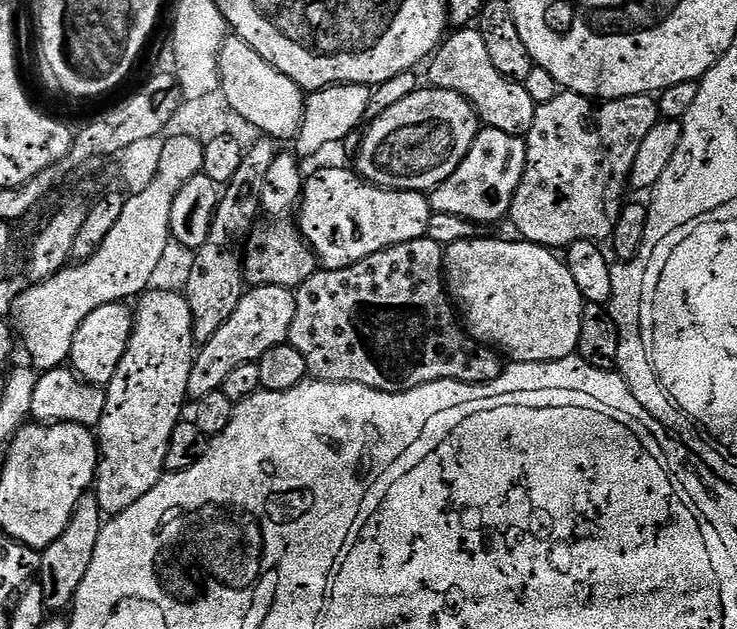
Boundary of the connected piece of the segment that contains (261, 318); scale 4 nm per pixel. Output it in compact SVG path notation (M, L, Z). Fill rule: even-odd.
M265 284L249 287L234 314L222 322L218 334L199 345L190 370L189 397L195 401L202 398L202 394L220 391L226 374L230 374L234 366L255 364L262 354L266 354L266 350L285 343L290 334L290 322L294 322L295 305L296 293L291 288Z

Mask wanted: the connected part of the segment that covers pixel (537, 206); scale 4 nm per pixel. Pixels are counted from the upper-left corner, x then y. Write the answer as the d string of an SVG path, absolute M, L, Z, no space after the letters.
M560 90L557 91L554 98L550 98L550 102L537 104L536 113L534 114L534 126L530 126L526 137L528 145L528 149L526 150L526 170L524 171L522 182L512 199L510 221L512 220L513 226L521 232L517 233L527 243L537 244L543 248L553 250L567 250L574 242L582 242L583 240L607 241L612 235L614 226L620 217L620 209L626 200L626 197L624 197L624 184L626 188L632 174L634 158L638 158L638 146L642 146L642 138L646 138L646 134L650 134L650 130L656 125L659 119L661 119L660 105L652 96L627 96L626 98L618 98L617 100L597 102L591 96L579 96L576 92Z

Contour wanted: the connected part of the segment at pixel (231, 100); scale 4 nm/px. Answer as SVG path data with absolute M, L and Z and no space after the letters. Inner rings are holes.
M235 34L227 35L220 50L218 60L218 70L220 78L219 91L222 99L229 108L236 111L265 137L277 142L283 140L291 141L296 133L300 131L300 123L304 117L305 93L286 74L282 74L276 67L270 66L268 62L248 43Z

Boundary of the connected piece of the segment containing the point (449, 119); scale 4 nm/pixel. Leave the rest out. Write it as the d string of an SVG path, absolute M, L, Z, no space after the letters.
M420 86L363 129L360 148L354 153L355 171L360 179L379 188L431 193L458 170L481 127L476 109L465 96L454 90Z

